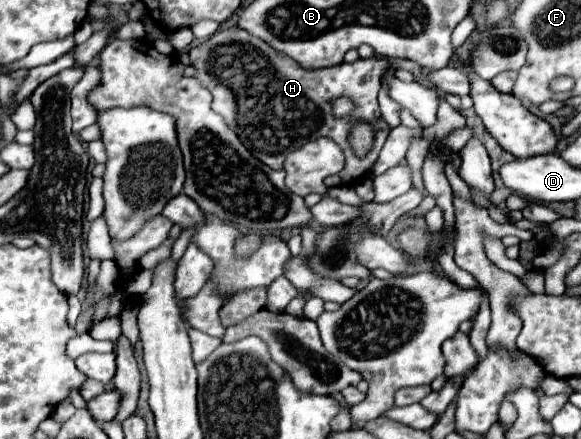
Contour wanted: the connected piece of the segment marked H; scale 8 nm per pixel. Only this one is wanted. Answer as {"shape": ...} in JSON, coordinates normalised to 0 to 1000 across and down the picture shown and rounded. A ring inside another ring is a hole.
{"shape":[[[399,59],[389,68],[372,73],[365,87],[358,87],[355,96],[334,105],[327,114],[327,132],[334,155],[341,159],[337,178],[361,200],[368,232],[365,232],[365,251],[375,255],[389,282],[396,292],[403,292],[403,301],[413,310],[417,328],[444,360],[451,364],[458,378],[472,383],[472,387],[485,387],[489,360],[496,346],[503,346],[506,337],[527,328],[527,319],[534,314],[547,314],[547,310],[565,310],[571,314],[596,351],[596,378],[582,401],[568,401],[565,405],[565,424],[585,424],[585,419],[609,419],[606,410],[616,410],[623,396],[630,396],[644,369],[651,364],[654,337],[661,328],[661,314],[668,310],[668,287],[664,278],[654,269],[654,251],[651,251],[651,182],[657,178],[661,159],[671,150],[664,132],[620,132],[606,146],[589,141],[568,155],[554,155],[554,159],[523,159],[513,141],[499,137],[496,128],[485,128],[482,118],[475,118],[472,109],[465,109],[454,91],[444,91],[441,82],[430,82],[423,68]],[[582,219],[599,219],[609,237],[613,251],[606,255],[606,273],[630,273],[630,282],[637,282],[644,292],[644,328],[640,342],[630,355],[613,355],[609,342],[602,337],[599,310],[602,310],[602,273],[575,273],[571,264],[571,241],[568,228],[582,223]]]}

